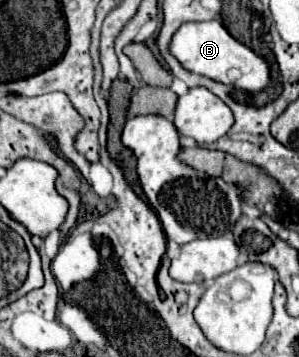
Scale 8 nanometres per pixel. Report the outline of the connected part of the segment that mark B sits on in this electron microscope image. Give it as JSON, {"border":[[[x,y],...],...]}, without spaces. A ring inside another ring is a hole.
{"border":[[[221,19],[213,21],[203,21],[203,23],[187,23],[179,27],[179,33],[175,33],[173,43],[171,43],[171,53],[179,59],[179,63],[199,75],[205,75],[209,79],[239,87],[249,93],[257,93],[269,87],[271,75],[269,75],[269,65],[267,61],[257,55],[251,47],[239,43],[223,25]],[[231,71],[237,71],[231,75]]]}

